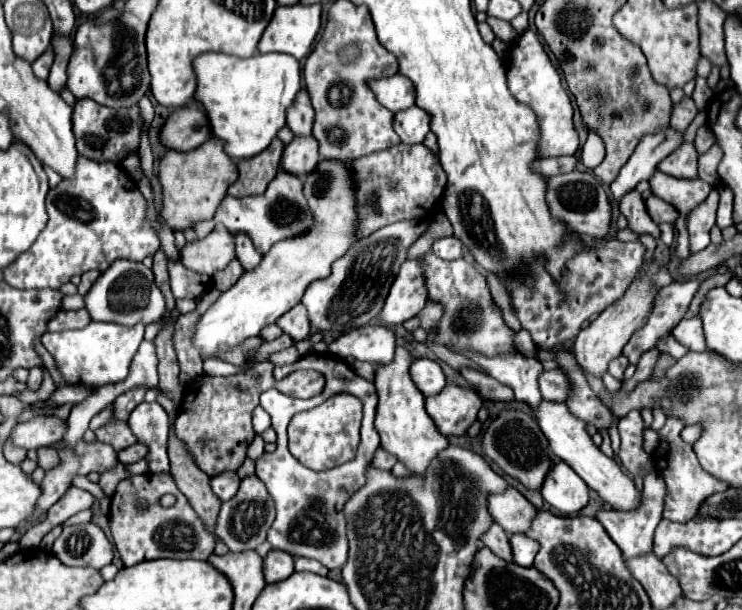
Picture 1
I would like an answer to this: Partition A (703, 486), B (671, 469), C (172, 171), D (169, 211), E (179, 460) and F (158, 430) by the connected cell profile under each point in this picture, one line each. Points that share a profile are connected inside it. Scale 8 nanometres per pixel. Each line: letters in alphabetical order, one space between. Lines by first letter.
A B
C D
E
F

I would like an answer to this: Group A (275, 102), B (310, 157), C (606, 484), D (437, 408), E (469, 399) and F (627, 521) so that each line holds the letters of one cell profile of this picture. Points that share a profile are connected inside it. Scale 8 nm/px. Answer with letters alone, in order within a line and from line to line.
A
B
C
D E
F

